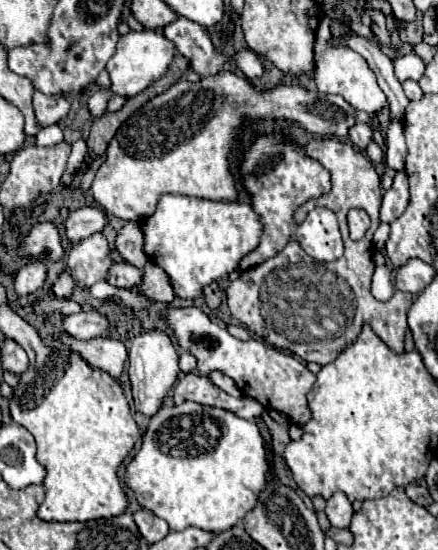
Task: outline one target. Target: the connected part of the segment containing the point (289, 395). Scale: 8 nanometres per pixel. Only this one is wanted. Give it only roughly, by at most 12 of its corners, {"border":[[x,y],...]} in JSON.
{"border":[[197,307],[167,309],[207,377],[303,427],[315,375],[259,339],[237,339]]}

